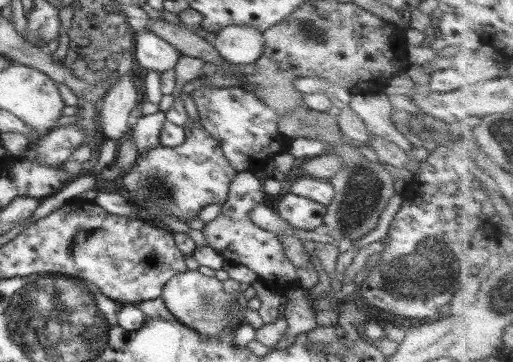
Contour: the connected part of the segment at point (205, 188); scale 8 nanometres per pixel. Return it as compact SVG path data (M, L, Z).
M199 121L183 125L185 140L179 146L155 146L136 154L131 167L124 170L121 184L125 201L131 203L150 224L162 225L161 215L186 222L207 204L225 202L228 186L236 170L223 156L219 143L201 127Z

